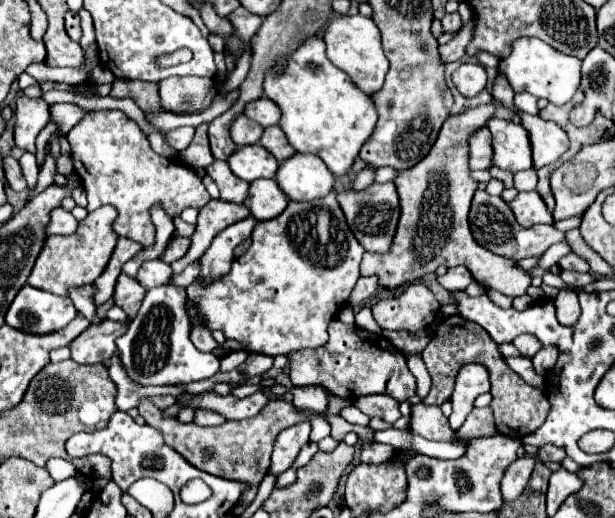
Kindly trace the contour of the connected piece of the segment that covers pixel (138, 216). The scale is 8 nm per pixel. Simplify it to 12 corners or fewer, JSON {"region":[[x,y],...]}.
{"region":[[121,111],[67,133],[87,211],[155,245],[149,213],[211,199],[191,167],[157,155]]}

